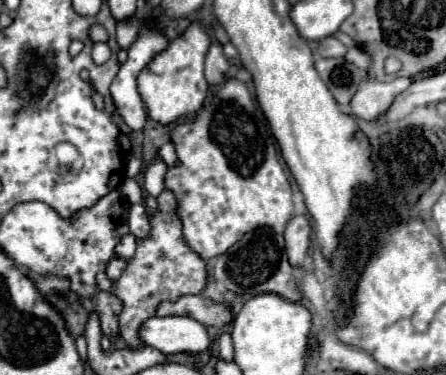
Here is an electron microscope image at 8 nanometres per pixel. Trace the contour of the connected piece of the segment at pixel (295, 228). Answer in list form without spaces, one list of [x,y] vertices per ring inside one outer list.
[[[297,214],[289,220],[285,226],[285,242],[287,242],[287,254],[291,258],[293,266],[301,266],[307,250],[309,250],[309,238],[311,238],[311,222],[307,216]]]

